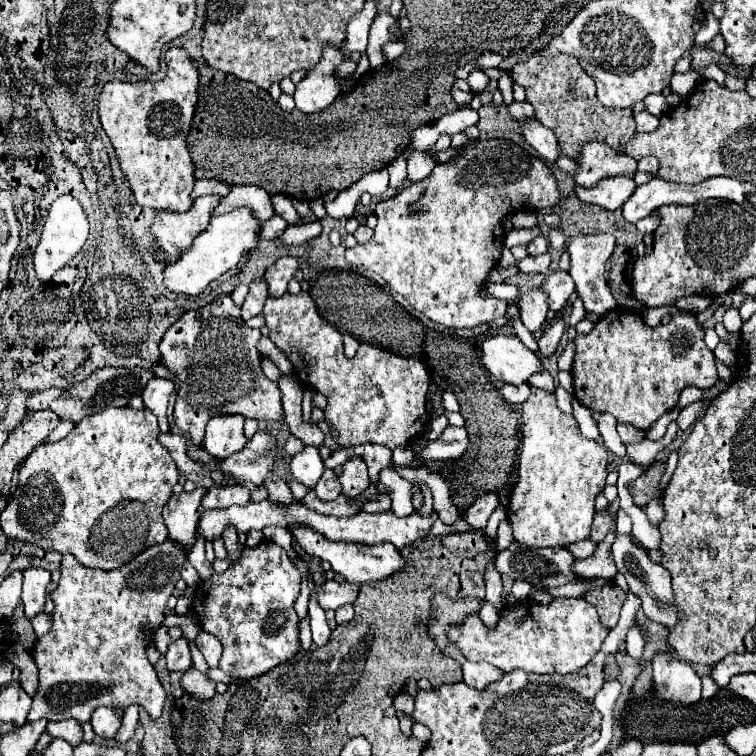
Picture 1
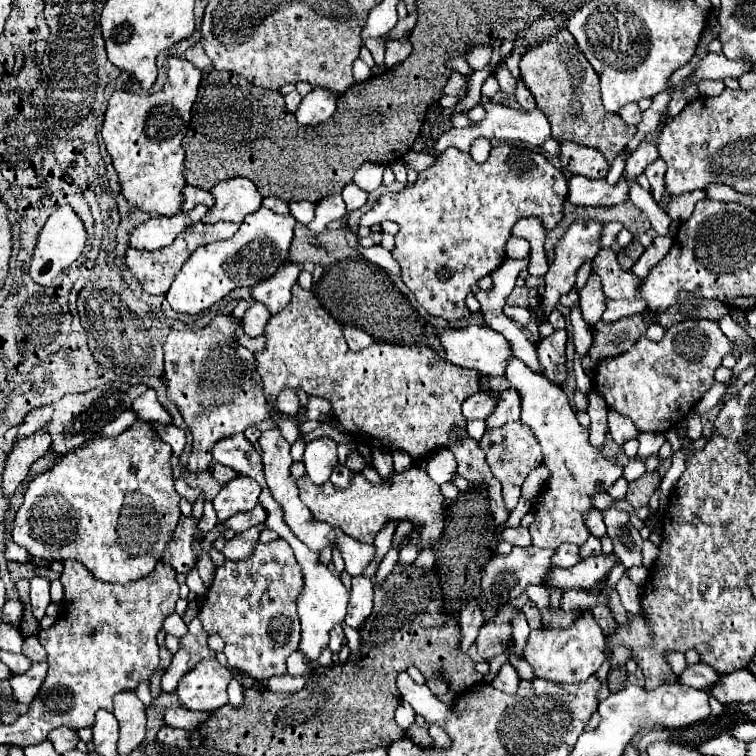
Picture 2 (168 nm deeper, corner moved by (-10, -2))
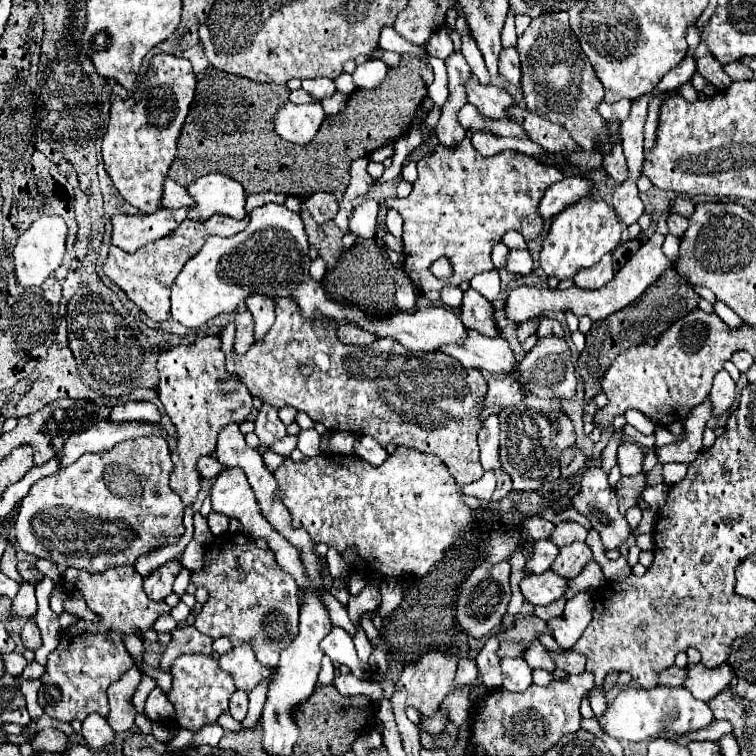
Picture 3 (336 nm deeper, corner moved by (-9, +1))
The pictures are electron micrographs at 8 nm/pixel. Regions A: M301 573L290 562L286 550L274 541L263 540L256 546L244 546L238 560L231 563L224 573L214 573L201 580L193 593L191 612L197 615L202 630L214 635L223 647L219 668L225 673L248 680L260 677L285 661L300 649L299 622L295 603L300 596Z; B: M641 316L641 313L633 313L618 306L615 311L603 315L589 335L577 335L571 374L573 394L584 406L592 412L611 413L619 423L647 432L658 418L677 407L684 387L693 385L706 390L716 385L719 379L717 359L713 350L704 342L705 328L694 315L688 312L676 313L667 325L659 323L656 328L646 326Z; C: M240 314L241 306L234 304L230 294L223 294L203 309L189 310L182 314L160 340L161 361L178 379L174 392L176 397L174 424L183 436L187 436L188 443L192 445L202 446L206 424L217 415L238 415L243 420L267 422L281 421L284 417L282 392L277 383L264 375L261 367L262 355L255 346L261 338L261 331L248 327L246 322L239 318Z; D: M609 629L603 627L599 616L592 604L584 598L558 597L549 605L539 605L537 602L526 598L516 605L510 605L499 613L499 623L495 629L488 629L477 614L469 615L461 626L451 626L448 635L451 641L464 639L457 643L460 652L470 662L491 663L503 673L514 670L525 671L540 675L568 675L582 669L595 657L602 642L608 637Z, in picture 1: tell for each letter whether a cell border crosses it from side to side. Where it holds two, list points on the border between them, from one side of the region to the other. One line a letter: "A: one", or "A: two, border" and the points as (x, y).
A: one
B: one
C: one
D: one

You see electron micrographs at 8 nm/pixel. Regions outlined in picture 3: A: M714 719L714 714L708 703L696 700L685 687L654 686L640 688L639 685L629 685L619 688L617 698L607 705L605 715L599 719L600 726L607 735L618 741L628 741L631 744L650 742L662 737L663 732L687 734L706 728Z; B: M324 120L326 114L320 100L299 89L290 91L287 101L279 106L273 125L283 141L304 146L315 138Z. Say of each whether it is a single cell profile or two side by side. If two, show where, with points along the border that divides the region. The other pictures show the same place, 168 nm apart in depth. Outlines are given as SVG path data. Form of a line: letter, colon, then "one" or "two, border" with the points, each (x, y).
A: one
B: two, border (287, 100), (294, 103), (320, 102)

